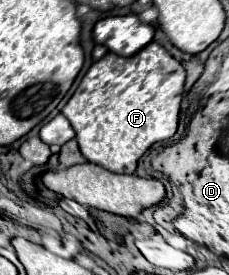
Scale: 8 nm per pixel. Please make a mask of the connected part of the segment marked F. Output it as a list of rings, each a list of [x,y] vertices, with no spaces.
[[[149,42],[141,52],[129,58],[109,52],[101,60],[91,64],[91,68],[81,78],[75,94],[63,106],[61,114],[73,126],[79,148],[89,162],[99,164],[115,174],[133,174],[139,158],[151,144],[169,140],[175,134],[179,104],[183,96],[183,82],[185,82],[183,66],[173,56],[169,56],[167,50],[157,42]]]

